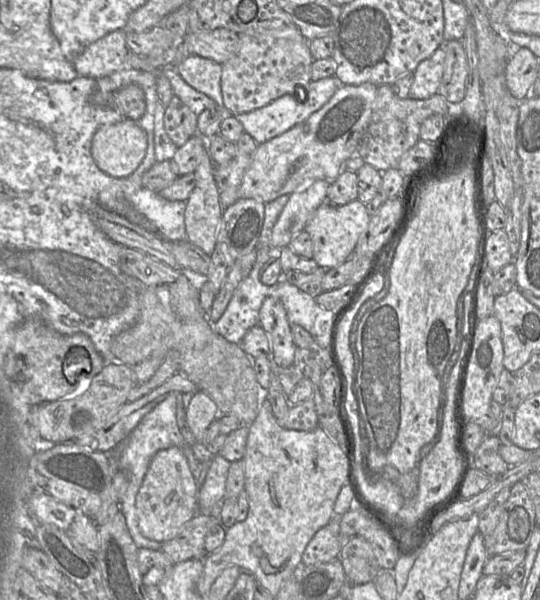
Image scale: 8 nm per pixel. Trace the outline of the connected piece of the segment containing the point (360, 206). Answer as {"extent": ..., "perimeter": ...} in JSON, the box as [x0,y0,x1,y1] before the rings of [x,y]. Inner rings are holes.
{"extent":[305,200,370,270],"perimeter":[[[354,200],[346,205],[335,206],[330,203],[322,204],[309,218],[305,230],[313,242],[313,259],[319,267],[325,270],[340,266],[348,260],[355,247],[366,231],[370,221],[365,204]]]}

